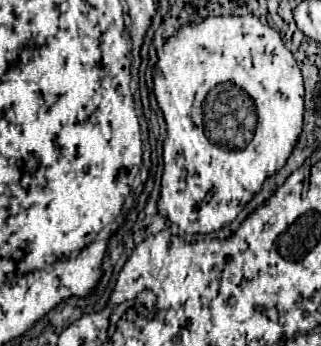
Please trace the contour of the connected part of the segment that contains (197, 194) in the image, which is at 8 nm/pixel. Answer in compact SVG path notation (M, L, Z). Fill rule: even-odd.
M212 16L202 24L182 26L178 34L168 38L168 42L158 50L158 58L160 60L154 68L154 94L168 126L158 210L184 232L208 234L230 224L244 204L262 188L266 176L286 164L302 130L302 114L305 112L302 74L292 52L282 44L280 34L254 16ZM220 82L240 86L254 102L250 102L248 116L244 120L236 120L232 140L208 142L202 128L202 102Z

